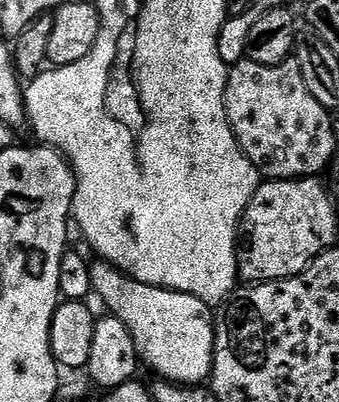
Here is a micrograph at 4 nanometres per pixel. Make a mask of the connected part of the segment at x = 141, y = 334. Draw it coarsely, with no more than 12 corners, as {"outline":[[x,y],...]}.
{"outline":[[92,264],[93,295],[140,362],[182,385],[210,378],[210,304]]}

